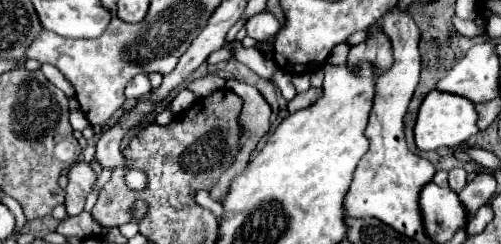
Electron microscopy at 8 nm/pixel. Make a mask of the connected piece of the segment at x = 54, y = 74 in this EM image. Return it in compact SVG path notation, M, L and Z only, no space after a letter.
M44 63L44 65L42 65L42 73L46 73L46 79L48 79L50 83L54 83L58 89L62 89L62 91L66 93L66 97L74 97L74 87L72 87L72 83L70 83L54 65Z

